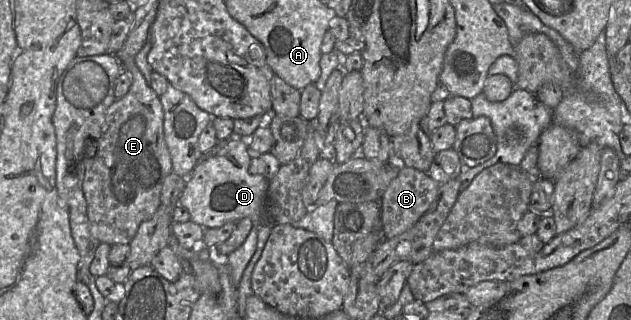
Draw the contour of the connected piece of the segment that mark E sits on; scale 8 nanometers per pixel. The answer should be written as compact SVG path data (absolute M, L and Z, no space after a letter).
M135 59L127 60L122 65L123 69L131 75L132 84L124 97L116 99L107 108L101 137L85 150L82 182L90 232L97 240L110 246L129 244L139 226L153 217L161 204L163 182L173 170L170 153L164 139L164 113L160 97L149 87L136 66Z

